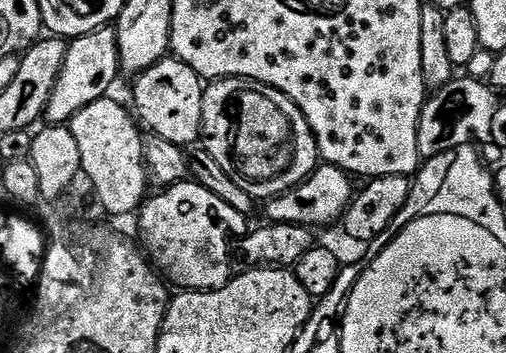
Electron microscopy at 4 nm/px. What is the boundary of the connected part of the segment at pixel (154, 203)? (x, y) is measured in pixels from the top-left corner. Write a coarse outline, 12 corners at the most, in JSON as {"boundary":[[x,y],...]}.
{"boundary":[[198,182],[139,208],[153,262],[184,291],[230,281],[247,216]]}

